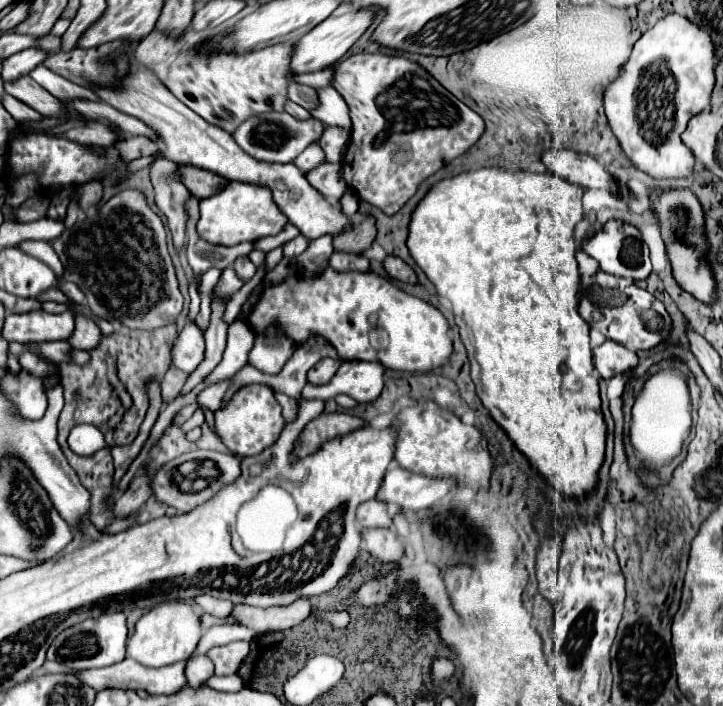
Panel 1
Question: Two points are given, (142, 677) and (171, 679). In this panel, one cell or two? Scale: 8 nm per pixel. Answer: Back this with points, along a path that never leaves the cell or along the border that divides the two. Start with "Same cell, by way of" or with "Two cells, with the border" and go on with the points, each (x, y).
Same cell, by way of (157, 679)

